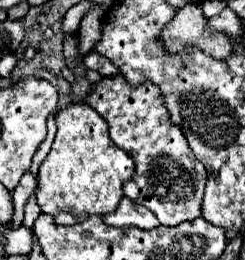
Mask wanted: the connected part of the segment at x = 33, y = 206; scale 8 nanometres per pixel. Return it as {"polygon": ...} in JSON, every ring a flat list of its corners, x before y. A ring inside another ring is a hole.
{"polygon":[[31,195,31,199,27,201,25,205,25,219,23,219,23,225,33,233,33,223,35,223,35,217,39,217,39,205,37,205,37,199,35,195]]}

